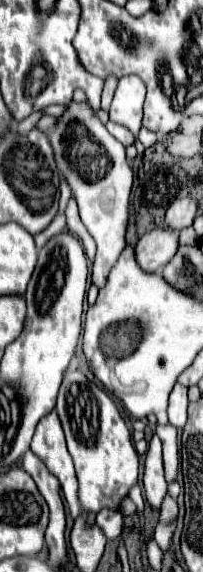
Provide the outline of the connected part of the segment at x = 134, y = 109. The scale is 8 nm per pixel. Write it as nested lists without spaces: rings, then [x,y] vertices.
[[[127,75],[119,79],[119,85],[109,109],[109,121],[127,127],[135,136],[134,146],[138,154],[143,154],[145,151],[145,147],[137,139],[141,129],[141,117],[143,117],[143,101],[145,101],[143,81],[135,75]]]

